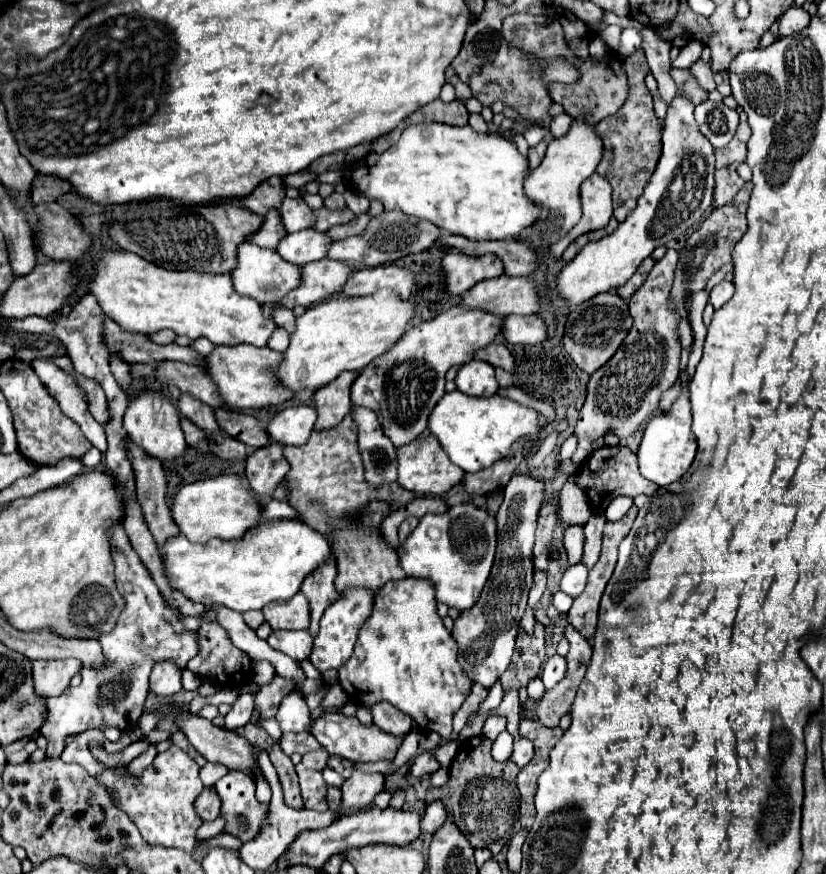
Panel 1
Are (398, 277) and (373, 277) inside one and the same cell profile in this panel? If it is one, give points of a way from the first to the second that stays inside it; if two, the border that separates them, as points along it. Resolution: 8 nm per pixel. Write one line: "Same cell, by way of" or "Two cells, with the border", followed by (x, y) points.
Same cell, by way of (386, 279)

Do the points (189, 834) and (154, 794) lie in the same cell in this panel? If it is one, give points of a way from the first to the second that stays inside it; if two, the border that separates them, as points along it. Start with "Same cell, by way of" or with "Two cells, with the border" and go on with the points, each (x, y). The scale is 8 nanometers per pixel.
Same cell, by way of (174, 833), (170, 818)

